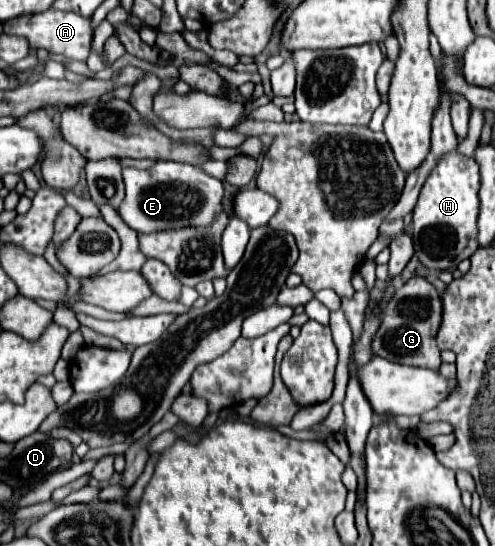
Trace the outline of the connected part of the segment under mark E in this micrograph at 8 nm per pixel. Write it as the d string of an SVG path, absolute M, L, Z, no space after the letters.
M161 160L147 170L125 168L123 180L127 194L119 206L119 216L129 228L141 234L177 230L187 226L203 228L213 224L213 220L217 220L217 216L223 212L223 182L191 164Z

